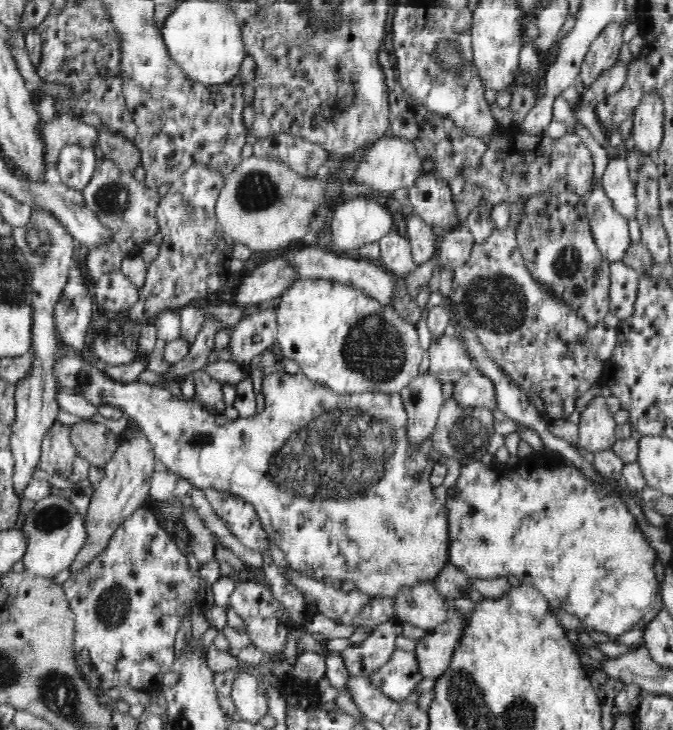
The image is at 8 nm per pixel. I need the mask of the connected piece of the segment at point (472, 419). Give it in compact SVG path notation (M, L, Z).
M450 397L441 406L439 417L431 434L433 448L441 453L444 459L454 458L458 463L477 462L488 453L489 444L494 434L494 415L491 409L463 409Z

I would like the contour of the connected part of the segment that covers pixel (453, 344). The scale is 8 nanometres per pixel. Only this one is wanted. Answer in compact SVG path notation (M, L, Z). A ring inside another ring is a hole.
M455 336L432 337L429 356L428 372L441 385L446 382L456 383L474 367L465 346Z

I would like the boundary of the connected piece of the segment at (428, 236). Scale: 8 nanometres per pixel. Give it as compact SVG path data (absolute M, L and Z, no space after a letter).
M414 212L408 213L406 218L406 236L416 265L424 264L434 256L436 235L432 233L432 227Z

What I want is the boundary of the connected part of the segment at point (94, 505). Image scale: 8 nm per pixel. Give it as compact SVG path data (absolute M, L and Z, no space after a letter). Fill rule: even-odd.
M132 425L129 437L122 446L119 446L112 460L104 467L105 475L90 496L82 522L83 528L86 529L86 538L74 562L68 566L71 574L85 569L108 546L114 532L126 518L134 514L148 500L152 475L157 467L159 465L151 450L151 445L143 436L140 428Z

